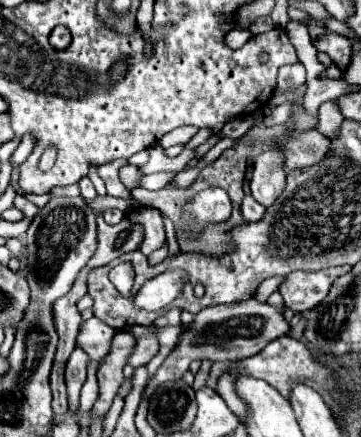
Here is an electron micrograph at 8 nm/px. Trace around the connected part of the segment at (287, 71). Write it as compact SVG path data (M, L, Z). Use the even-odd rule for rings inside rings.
M302 64L296 66L282 66L278 70L278 90L280 92L290 92L300 88L306 82L306 70Z

